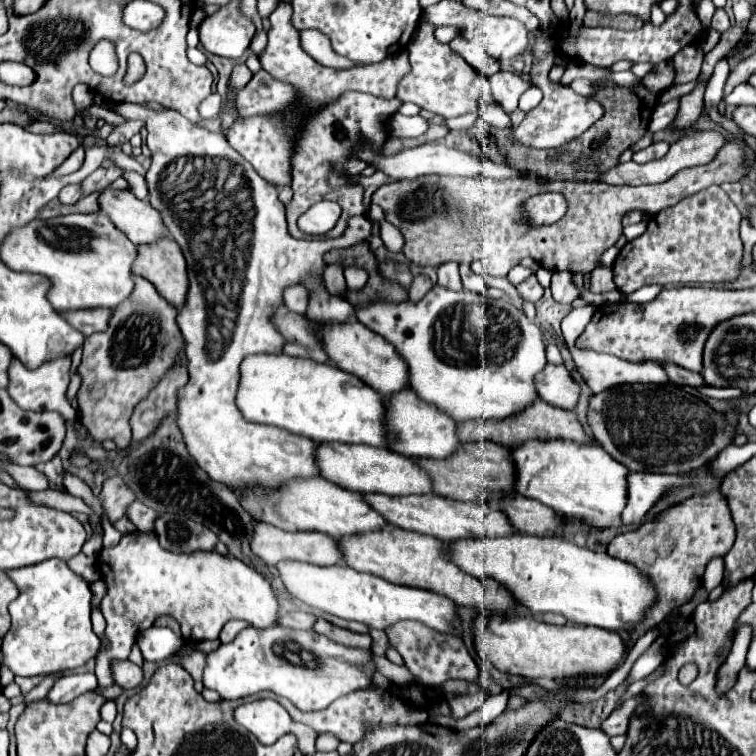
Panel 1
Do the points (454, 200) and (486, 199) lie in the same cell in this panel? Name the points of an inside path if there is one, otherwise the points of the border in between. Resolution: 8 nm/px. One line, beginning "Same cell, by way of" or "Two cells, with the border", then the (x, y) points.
Same cell, by way of (471, 197)

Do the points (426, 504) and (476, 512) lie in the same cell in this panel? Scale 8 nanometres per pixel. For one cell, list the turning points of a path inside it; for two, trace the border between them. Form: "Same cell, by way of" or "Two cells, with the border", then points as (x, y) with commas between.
Same cell, by way of (451, 504)

